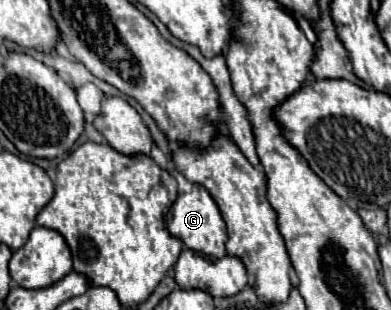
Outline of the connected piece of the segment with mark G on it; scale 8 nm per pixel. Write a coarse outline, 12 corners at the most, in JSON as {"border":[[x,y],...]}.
{"border":[[200,184],[178,196],[168,230],[186,248],[226,256],[226,224]]}

